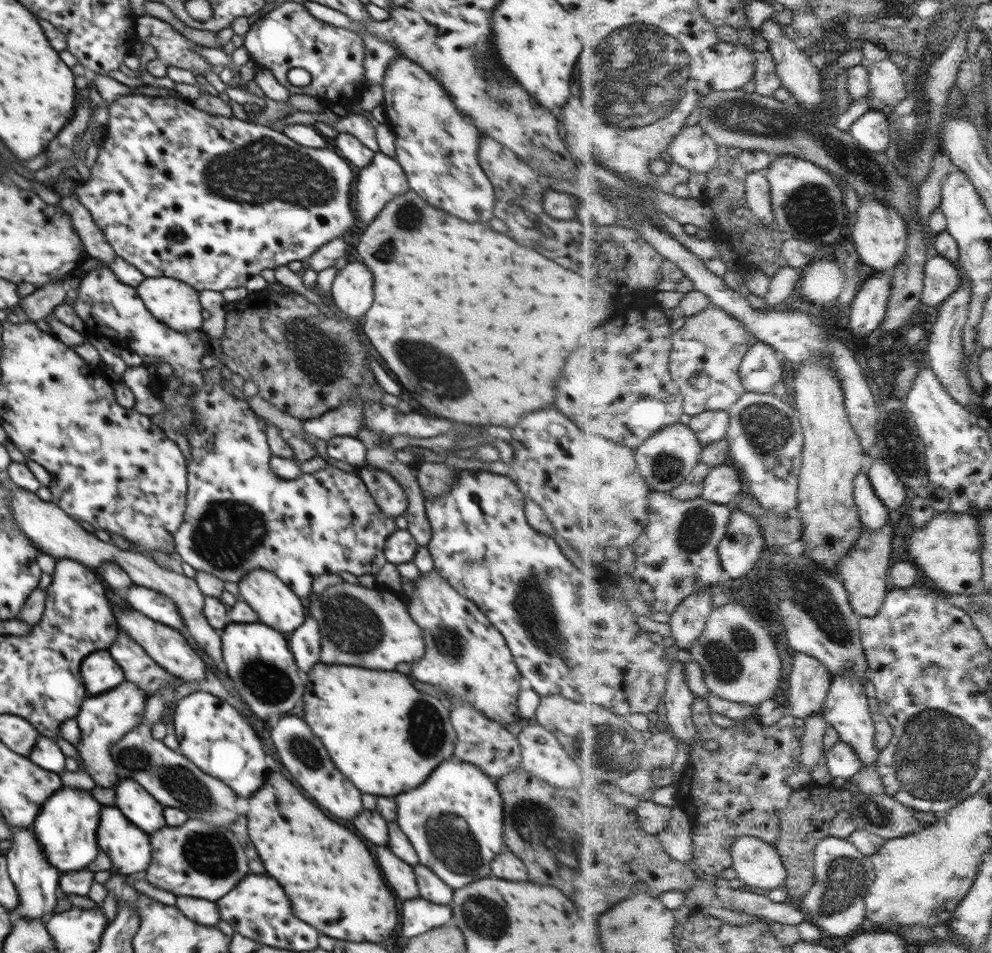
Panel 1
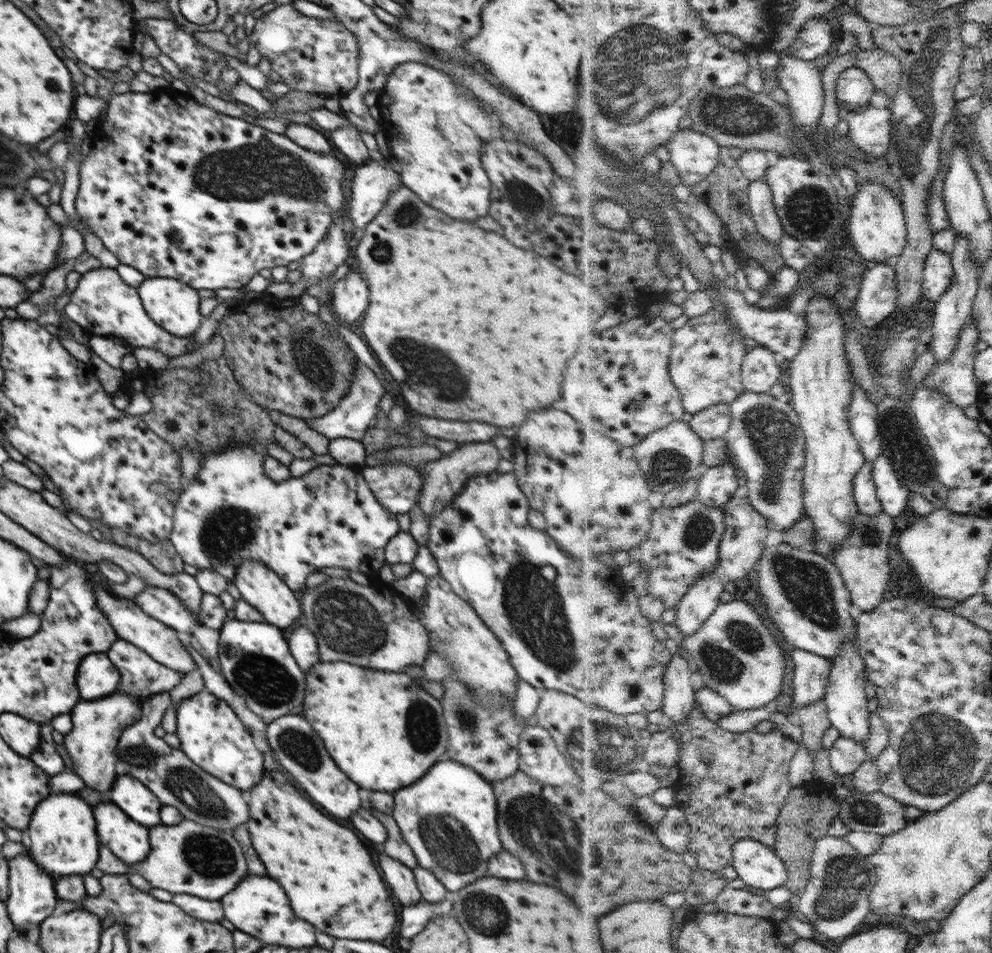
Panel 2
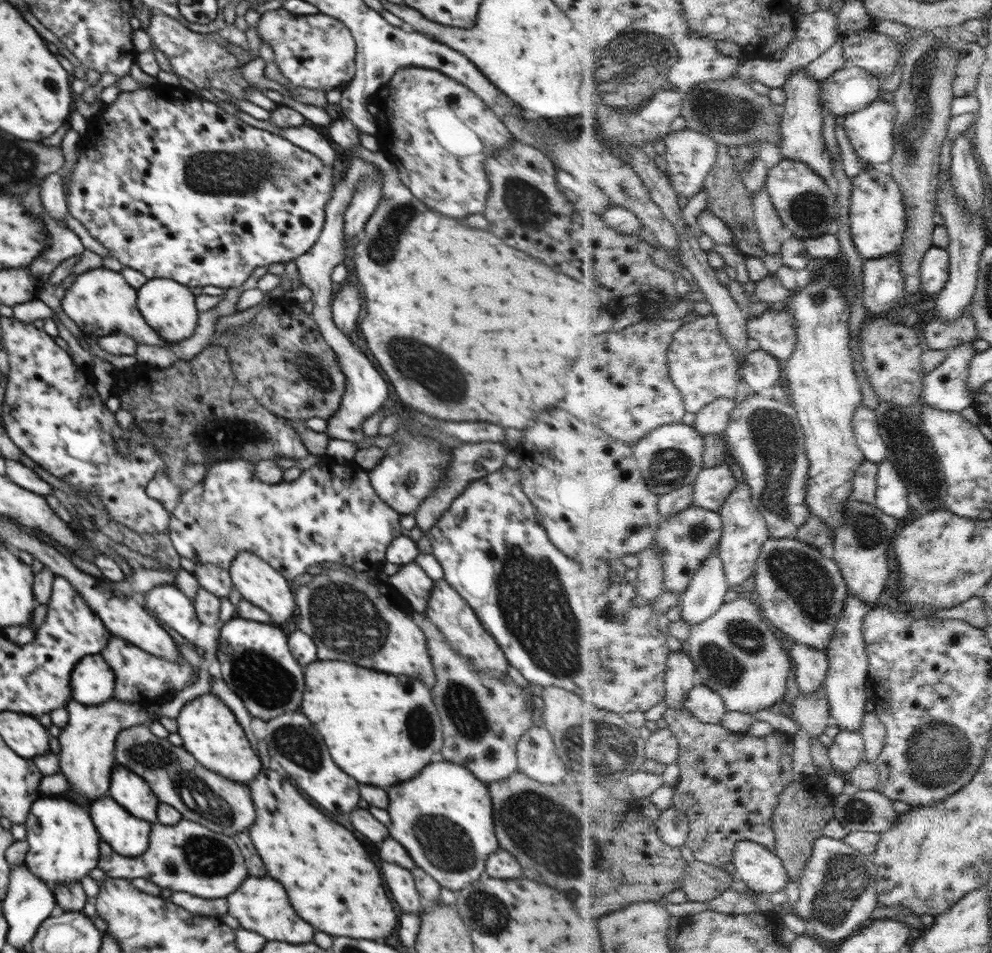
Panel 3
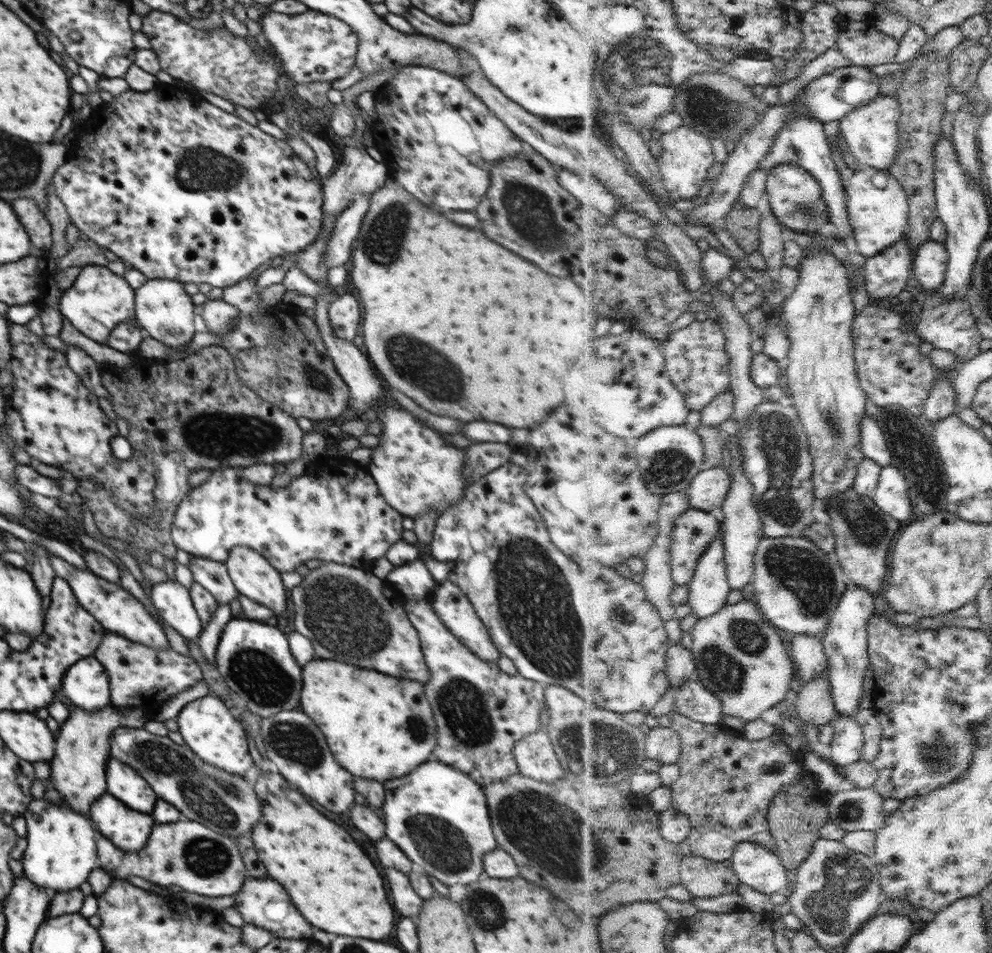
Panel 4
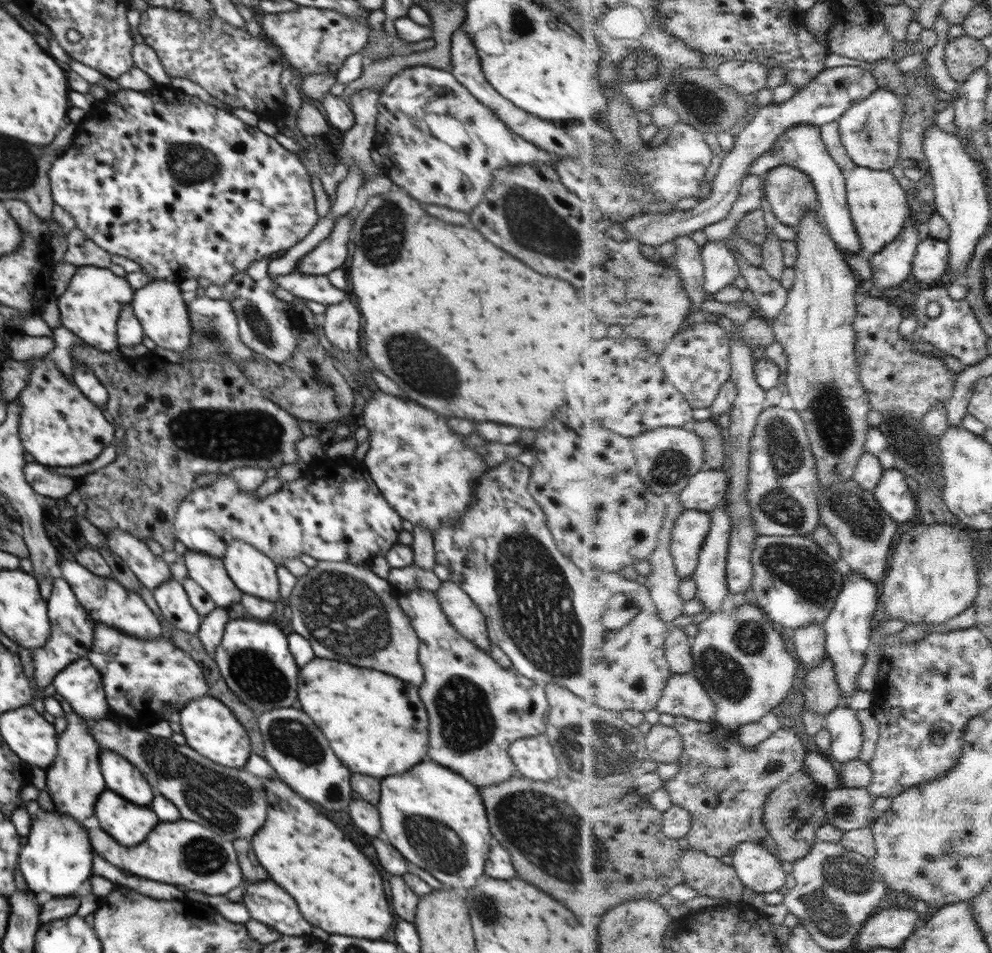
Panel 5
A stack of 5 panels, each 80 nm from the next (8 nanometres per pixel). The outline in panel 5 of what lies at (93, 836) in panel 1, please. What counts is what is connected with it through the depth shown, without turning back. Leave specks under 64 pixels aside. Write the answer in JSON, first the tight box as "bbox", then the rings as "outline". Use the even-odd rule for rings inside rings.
{"bbox":[19,801,93,897],"outline":[[[29,801],[22,807],[32,819],[28,842],[19,850],[19,867],[27,888],[36,894],[48,892],[53,897],[72,897],[82,893],[82,882],[93,873],[89,830],[68,815],[42,809],[37,801]]]}

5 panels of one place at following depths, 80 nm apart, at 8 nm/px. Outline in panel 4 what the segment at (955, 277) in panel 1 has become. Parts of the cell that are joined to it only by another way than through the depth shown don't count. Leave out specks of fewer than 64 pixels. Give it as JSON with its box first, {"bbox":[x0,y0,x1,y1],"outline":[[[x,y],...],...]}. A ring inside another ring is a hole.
{"bbox":[916,239,950,290],"outline":[[[930,239],[916,255],[916,277],[925,288],[941,290],[948,279],[949,264],[950,253],[946,243]]]}

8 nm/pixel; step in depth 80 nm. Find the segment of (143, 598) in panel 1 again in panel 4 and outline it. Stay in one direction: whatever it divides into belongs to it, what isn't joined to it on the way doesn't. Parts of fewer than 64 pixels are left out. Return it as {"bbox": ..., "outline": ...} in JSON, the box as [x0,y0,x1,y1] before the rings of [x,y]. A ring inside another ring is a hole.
{"bbox":[151,580,204,640],"outline":[[[167,580],[151,589],[151,602],[160,618],[185,639],[198,640],[204,625],[194,608],[188,589],[182,582]]]}

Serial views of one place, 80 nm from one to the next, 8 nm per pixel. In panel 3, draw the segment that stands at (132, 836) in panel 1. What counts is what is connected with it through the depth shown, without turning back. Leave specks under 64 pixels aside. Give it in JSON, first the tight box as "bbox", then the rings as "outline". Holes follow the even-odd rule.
{"bbox":[89,796,152,858],"outline":[[[108,796],[92,802],[89,813],[101,840],[107,842],[114,852],[132,858],[147,851],[152,823],[134,818]]]}

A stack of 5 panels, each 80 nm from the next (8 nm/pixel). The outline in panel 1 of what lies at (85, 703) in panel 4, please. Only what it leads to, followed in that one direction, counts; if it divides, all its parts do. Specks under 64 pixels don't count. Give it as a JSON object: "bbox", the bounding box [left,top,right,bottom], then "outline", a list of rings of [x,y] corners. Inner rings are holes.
{"bbox":[81,649,125,696],"outline":[[[109,649],[88,654],[82,662],[81,675],[87,696],[101,695],[125,681],[124,671],[112,659]]]}

